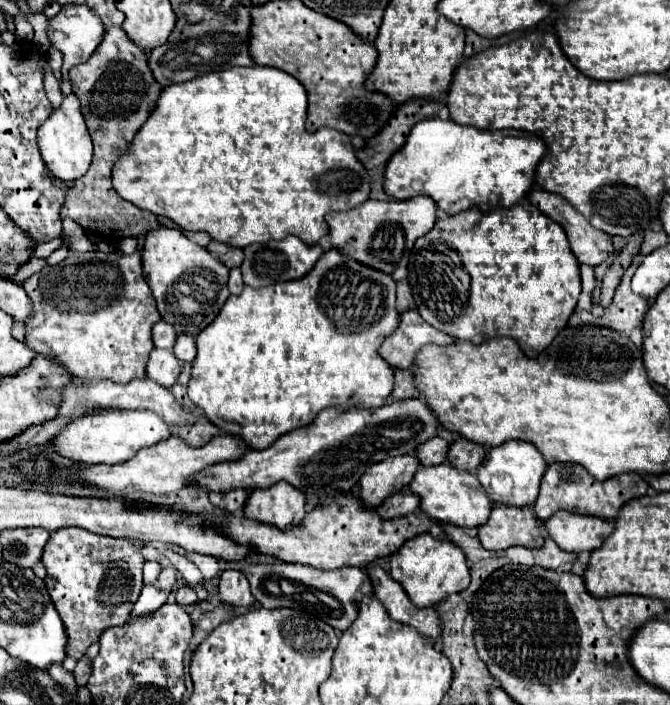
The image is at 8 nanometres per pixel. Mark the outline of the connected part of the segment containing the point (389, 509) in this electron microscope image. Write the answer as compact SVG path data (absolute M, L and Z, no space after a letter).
M405 492L403 496L399 494L393 494L391 498L387 498L379 508L377 512L381 514L381 518L385 520L393 520L397 516L407 516L411 512L415 512L415 508L419 508L419 498L411 492Z

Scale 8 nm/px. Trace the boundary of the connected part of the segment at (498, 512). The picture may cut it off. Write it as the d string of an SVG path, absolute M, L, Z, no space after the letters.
M495 506L485 524L479 526L479 540L487 550L507 550L511 546L541 548L543 536L537 530L535 512L529 506Z

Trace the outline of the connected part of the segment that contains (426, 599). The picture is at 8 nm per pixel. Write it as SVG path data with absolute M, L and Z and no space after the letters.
M421 534L407 540L391 556L391 578L405 588L407 596L417 608L437 606L439 602L443 602L443 598L463 592L471 582L471 574L463 550L455 546L451 540L439 540L433 538L431 534Z

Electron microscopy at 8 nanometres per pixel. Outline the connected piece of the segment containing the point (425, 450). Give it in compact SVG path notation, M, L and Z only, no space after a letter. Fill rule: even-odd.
M433 436L433 438L429 438L429 442L423 442L421 446L417 446L415 458L423 466L437 466L447 460L447 450L449 450L449 444L443 438Z

